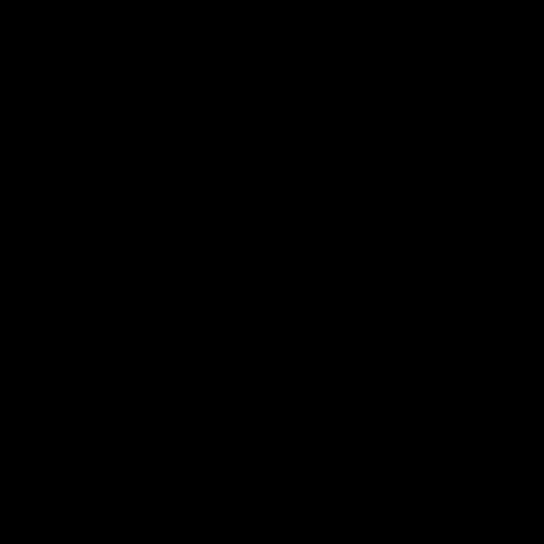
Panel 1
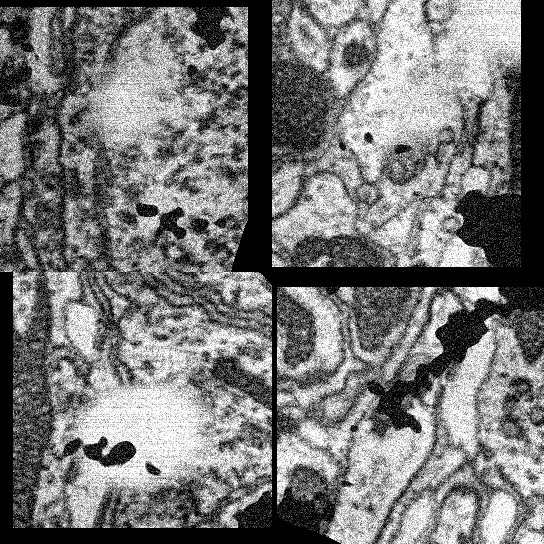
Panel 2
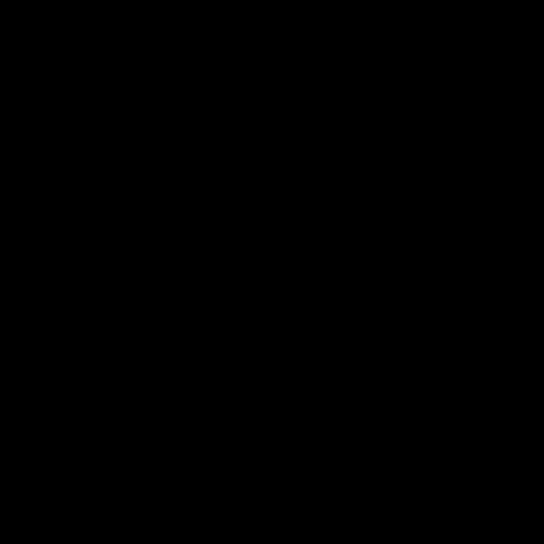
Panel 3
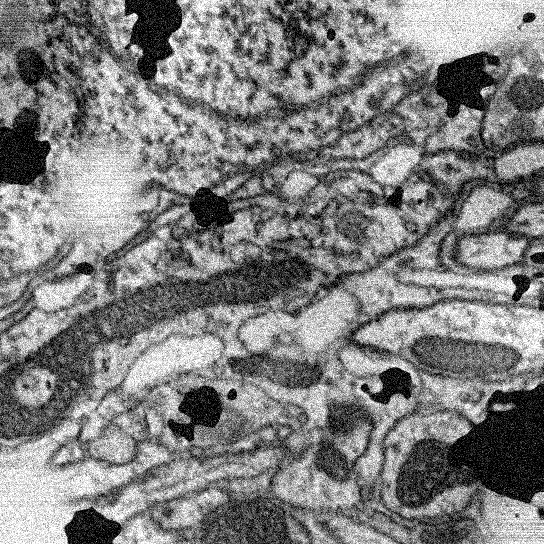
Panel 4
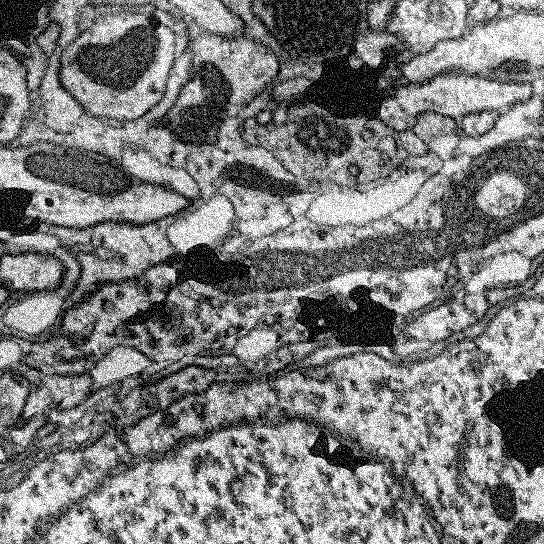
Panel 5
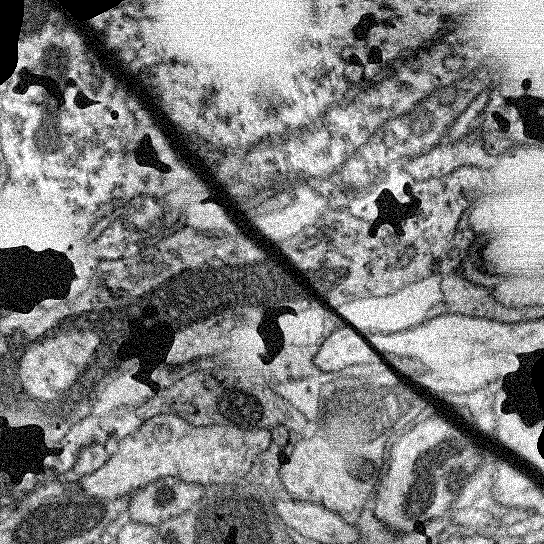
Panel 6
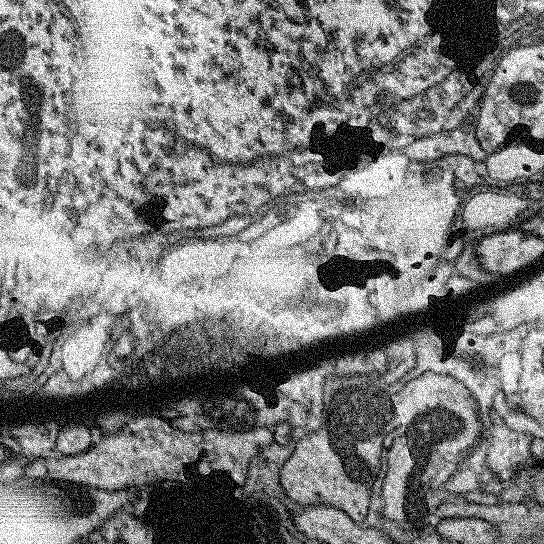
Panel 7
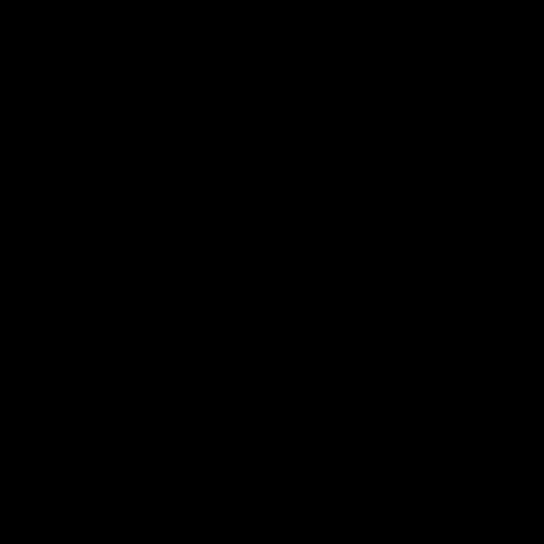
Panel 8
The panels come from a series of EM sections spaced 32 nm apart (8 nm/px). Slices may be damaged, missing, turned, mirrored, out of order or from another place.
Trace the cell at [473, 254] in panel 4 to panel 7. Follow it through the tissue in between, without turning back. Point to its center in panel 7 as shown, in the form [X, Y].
[510, 251]

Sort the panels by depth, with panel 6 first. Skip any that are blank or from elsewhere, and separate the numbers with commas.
6, 2, 7, 5, 4

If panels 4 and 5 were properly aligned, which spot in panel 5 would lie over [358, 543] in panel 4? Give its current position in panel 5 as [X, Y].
[202, 0]

